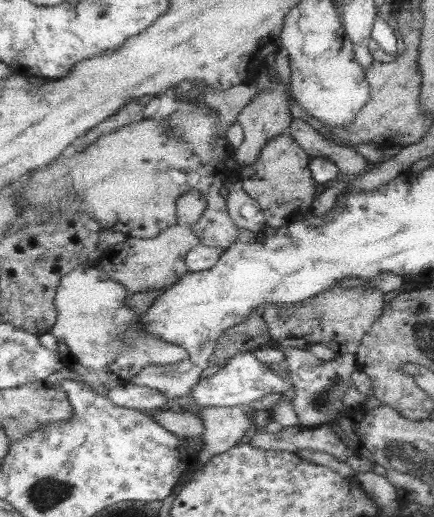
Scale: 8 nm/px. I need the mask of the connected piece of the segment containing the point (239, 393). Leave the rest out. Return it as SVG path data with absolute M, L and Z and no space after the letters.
M245 352L235 356L214 375L200 380L189 396L187 411L198 413L203 407L209 406L243 406L272 392L284 393L291 387L294 390L292 383L289 384L287 379L283 379L271 367L259 361L254 352Z

